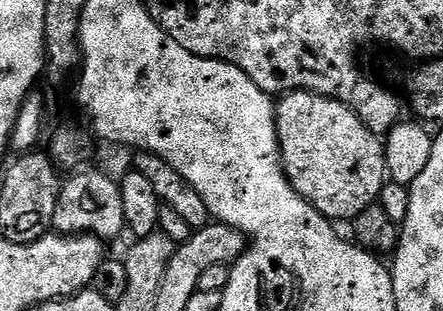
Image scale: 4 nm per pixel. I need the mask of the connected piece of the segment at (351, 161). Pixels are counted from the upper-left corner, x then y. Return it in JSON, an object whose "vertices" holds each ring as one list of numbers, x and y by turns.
{"vertices":[[294,91,284,94,284,96,276,102,275,112,277,114,277,142,281,148,281,168,285,170,291,187,295,187,295,191,303,200,314,205,321,214,332,219,334,222,340,223,340,221,345,221,345,223,349,223,352,222,354,217,360,215,368,205,374,204,374,202,380,198,381,189,387,183,387,176,385,177,385,168,387,168,385,146,382,138,378,136,378,134,372,133,372,131,370,131,370,129,355,115,355,111,351,111,343,103,339,103,335,99,321,97,318,93]]}

